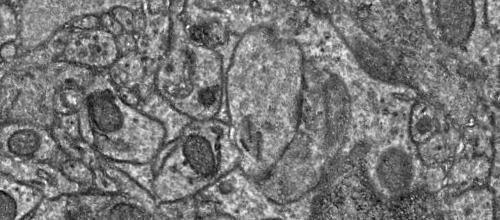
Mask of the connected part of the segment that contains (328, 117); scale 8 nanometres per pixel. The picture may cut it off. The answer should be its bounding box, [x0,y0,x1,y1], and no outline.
[260,61,350,204]

